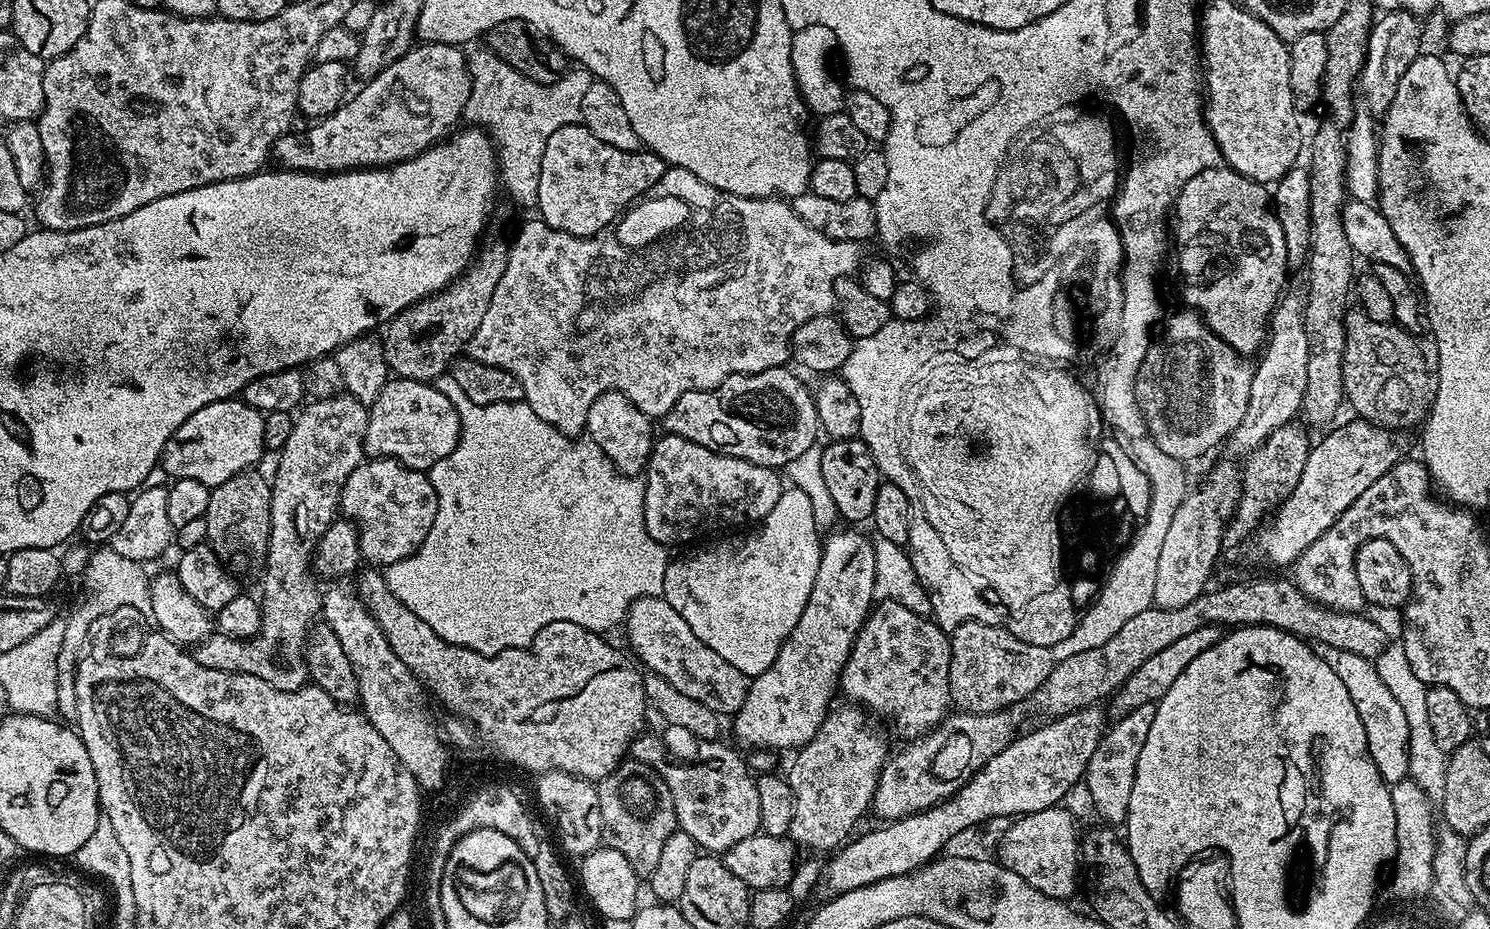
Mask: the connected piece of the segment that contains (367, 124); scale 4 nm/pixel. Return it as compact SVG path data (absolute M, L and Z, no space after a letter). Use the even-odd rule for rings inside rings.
M421 43L402 58L392 61L392 64L386 66L374 79L367 81L363 85L364 89L353 100L352 97L345 99L332 116L315 121L308 136L279 136L272 145L271 159L276 159L280 163L277 165L284 170L321 174L383 168L390 164L398 164L401 160L409 160L410 157L425 152L441 138L447 137L450 130L457 127L456 119L459 121L464 115L471 85L468 61L465 53L457 45Z

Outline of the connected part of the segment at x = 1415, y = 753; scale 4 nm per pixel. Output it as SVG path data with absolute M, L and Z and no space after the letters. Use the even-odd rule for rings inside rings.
M1390 642L1384 648L1382 654L1376 657L1375 661L1378 674L1382 682L1390 688L1390 694L1401 705L1405 712L1406 724L1410 727L1410 738L1408 739L1408 776L1414 783L1427 794L1428 799L1438 802L1445 794L1445 776L1448 769L1448 754L1444 752L1434 734L1431 733L1430 720L1427 717L1426 694L1428 686L1417 678L1410 664L1404 647L1400 642Z

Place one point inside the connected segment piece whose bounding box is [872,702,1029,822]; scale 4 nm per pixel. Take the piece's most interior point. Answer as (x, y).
(930, 769)

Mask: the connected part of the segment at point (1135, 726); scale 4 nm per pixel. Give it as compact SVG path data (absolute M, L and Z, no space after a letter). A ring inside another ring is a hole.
M1143 704L1138 710L1130 710L1130 714L1119 717L1116 724L1105 731L1094 750L1094 758L1084 771L1083 787L1088 787L1088 796L1101 816L1101 821L1112 826L1120 826L1128 819L1130 806L1130 790L1134 790L1134 774L1138 766L1138 754L1142 754L1142 746L1146 742L1146 734L1150 734L1150 722L1154 722L1156 704Z

